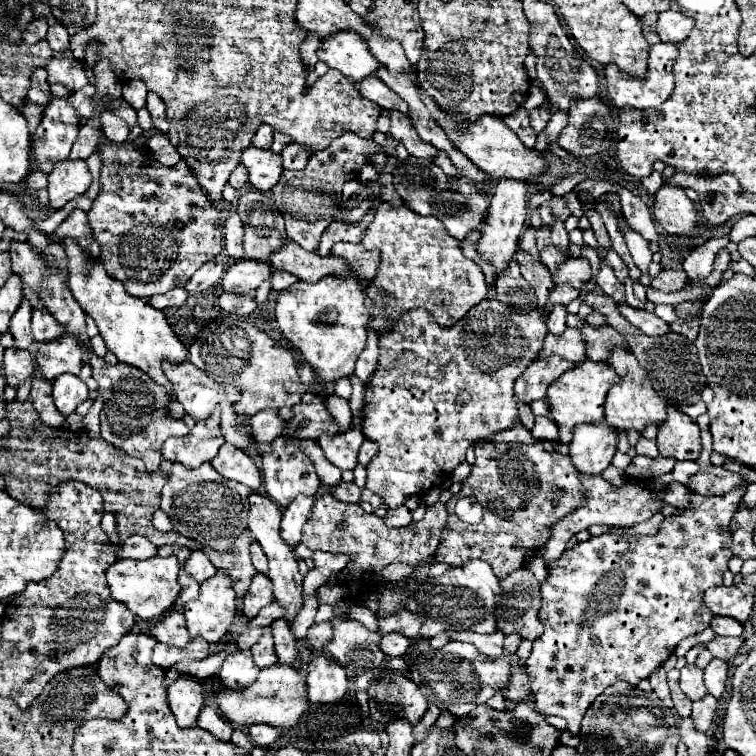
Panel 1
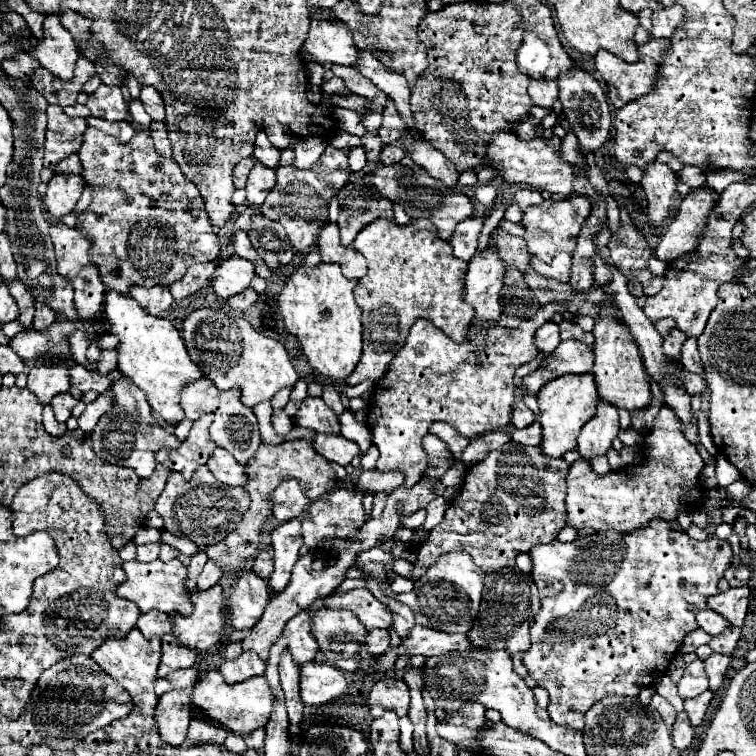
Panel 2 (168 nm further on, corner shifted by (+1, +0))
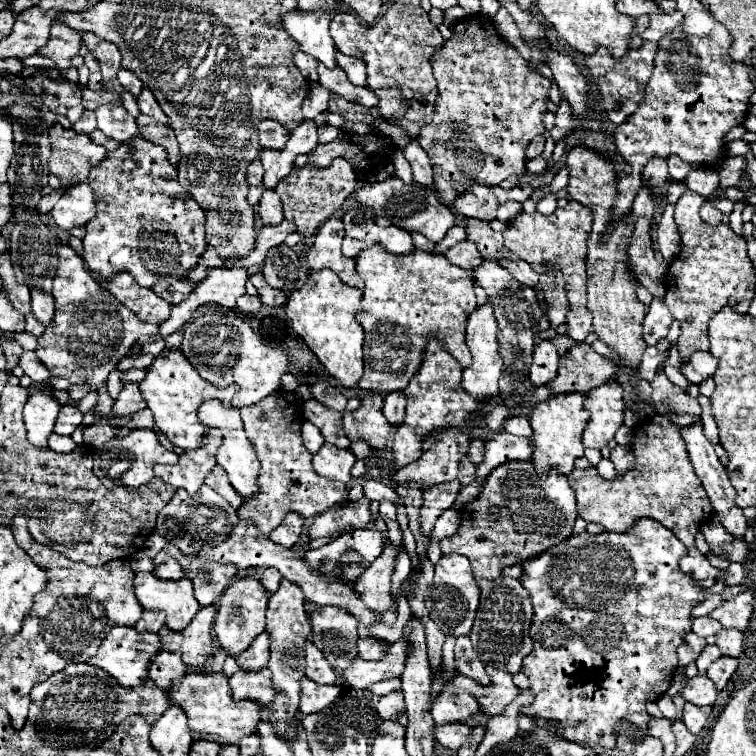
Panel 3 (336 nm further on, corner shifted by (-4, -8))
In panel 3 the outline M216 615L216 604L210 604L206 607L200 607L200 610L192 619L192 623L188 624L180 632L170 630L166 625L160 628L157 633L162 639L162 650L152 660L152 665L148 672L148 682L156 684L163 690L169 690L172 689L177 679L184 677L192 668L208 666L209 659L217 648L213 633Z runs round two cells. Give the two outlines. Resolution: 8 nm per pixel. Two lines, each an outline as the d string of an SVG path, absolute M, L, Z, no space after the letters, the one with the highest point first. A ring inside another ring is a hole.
M210 604L200 607L192 623L180 632L164 625L157 632L162 639L162 649L180 655L180 659L190 669L208 666L209 659L217 648L213 633L216 615L216 604Z
M162 649L152 660L148 682L156 684L163 690L169 690L177 679L184 677L190 670L180 659L180 655Z

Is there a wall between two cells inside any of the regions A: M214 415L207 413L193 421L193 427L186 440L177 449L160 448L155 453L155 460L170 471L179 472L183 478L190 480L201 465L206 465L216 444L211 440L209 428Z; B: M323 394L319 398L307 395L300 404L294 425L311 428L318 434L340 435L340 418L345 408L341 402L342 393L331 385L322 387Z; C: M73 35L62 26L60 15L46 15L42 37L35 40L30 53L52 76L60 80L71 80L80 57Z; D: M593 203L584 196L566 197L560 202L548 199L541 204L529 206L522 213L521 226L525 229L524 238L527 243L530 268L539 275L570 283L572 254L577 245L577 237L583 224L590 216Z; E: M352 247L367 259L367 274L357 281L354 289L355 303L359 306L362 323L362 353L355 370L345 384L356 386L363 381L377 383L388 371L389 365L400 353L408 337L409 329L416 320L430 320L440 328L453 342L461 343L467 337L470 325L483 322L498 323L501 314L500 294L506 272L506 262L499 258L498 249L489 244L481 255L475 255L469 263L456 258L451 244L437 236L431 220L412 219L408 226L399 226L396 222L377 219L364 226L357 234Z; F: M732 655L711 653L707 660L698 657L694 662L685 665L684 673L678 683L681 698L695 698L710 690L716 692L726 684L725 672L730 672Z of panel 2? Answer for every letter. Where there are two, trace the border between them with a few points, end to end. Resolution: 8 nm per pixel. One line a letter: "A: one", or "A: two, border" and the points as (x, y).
A: one
B: two, border (319, 397), (328, 406), (338, 415)
C: one
D: one
E: two, border (468, 263), (466, 276), (463, 281), (463, 298), (473, 308), (471, 324)
F: two, border (704, 661), (704, 672), (709, 689)

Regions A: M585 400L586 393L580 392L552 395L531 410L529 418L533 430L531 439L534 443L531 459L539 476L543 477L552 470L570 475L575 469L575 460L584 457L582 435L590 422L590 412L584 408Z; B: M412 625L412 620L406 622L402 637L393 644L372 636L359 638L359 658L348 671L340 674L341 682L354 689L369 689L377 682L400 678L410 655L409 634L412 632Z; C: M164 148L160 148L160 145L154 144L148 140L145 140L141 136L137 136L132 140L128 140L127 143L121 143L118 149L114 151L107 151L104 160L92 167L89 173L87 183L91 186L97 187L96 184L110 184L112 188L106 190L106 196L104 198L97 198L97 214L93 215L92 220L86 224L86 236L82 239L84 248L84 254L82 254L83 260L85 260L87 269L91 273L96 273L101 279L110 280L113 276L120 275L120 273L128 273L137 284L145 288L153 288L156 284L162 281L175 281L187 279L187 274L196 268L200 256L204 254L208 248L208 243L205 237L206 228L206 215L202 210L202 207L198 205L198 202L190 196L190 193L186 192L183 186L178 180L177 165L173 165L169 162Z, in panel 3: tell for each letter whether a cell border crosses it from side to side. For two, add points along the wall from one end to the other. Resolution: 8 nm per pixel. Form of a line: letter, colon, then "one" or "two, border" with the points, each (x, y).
A: one
B: two, border (391, 644), (379, 660), (359, 657)
C: one

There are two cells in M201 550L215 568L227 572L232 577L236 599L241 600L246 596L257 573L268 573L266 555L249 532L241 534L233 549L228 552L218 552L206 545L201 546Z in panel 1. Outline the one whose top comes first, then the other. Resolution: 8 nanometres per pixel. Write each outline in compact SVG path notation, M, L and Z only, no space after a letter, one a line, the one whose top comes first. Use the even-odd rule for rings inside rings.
M243 533L236 540L233 549L228 552L218 552L210 546L203 545L201 550L211 560L215 568L227 572L233 580L233 590L236 599L243 599L248 593L253 577L257 574L253 567L249 547L253 537L251 533Z
M252 539L251 547L249 547L250 554L251 554L251 561L254 568L256 568L257 573L266 574L268 573L268 562L266 555L260 544L257 543L256 539Z

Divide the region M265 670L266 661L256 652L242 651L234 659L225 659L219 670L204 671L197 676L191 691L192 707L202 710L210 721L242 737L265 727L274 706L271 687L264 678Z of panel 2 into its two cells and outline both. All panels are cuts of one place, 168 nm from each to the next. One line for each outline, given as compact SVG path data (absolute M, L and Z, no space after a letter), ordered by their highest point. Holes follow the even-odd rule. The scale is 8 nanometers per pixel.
M242 651L242 654L234 659L225 659L219 667L223 679L229 684L244 682L255 676L264 676L265 670L266 661L252 651Z
M219 670L204 671L197 676L191 693L193 708L202 710L210 721L242 737L254 732L255 729L265 727L274 706L271 687L264 676L255 676L244 682L229 684L225 682Z

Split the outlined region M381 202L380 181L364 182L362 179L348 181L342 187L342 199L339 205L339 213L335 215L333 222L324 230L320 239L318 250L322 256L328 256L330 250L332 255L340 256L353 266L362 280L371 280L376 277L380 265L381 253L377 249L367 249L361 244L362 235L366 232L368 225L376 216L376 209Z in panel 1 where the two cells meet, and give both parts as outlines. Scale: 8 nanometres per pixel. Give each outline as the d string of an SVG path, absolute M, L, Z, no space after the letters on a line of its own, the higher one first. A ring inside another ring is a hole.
M354 179L345 183L339 213L326 227L320 239L320 254L328 256L337 241L361 242L362 235L374 220L381 202L380 181L364 182L362 179Z
M337 241L331 250L332 255L340 256L353 266L362 280L376 277L380 265L381 253L377 249L367 249L361 242Z

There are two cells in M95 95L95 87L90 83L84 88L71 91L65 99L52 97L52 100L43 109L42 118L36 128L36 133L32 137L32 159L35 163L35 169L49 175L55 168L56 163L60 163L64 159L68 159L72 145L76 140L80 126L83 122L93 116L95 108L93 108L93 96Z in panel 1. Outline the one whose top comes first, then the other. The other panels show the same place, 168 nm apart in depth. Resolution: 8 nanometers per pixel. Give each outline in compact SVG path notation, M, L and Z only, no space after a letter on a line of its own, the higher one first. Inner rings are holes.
M90 83L84 88L76 91L71 91L69 96L65 97L68 104L72 105L72 108L77 110L77 113L82 118L83 122L88 121L88 119L93 116L95 108L93 108L93 96L95 95L95 87Z
M52 97L32 137L35 169L49 175L56 163L68 159L83 120L66 99Z

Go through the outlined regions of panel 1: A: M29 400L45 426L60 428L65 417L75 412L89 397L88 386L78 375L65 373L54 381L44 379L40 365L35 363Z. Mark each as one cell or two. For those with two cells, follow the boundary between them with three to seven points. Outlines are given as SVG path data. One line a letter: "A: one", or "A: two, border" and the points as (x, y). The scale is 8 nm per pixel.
A: two, border (53, 381), (51, 389), (52, 401), (54, 406), (65, 416)

